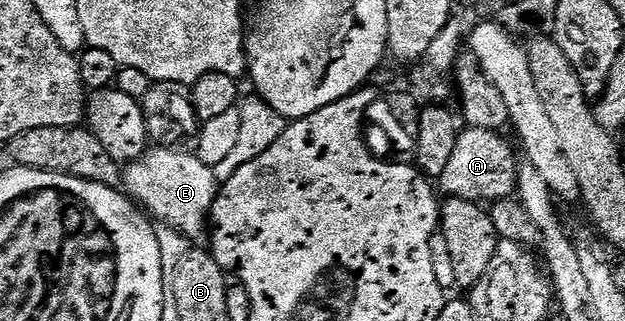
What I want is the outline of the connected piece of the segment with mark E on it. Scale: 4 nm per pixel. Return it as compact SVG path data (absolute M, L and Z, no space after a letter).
M154 147L143 153L138 160L129 162L124 169L124 189L151 218L159 217L157 220L161 224L170 225L184 236L197 239L205 229L207 232L208 214L214 206L220 182L214 178L211 166L204 164L193 152L181 153L182 151L178 147Z

